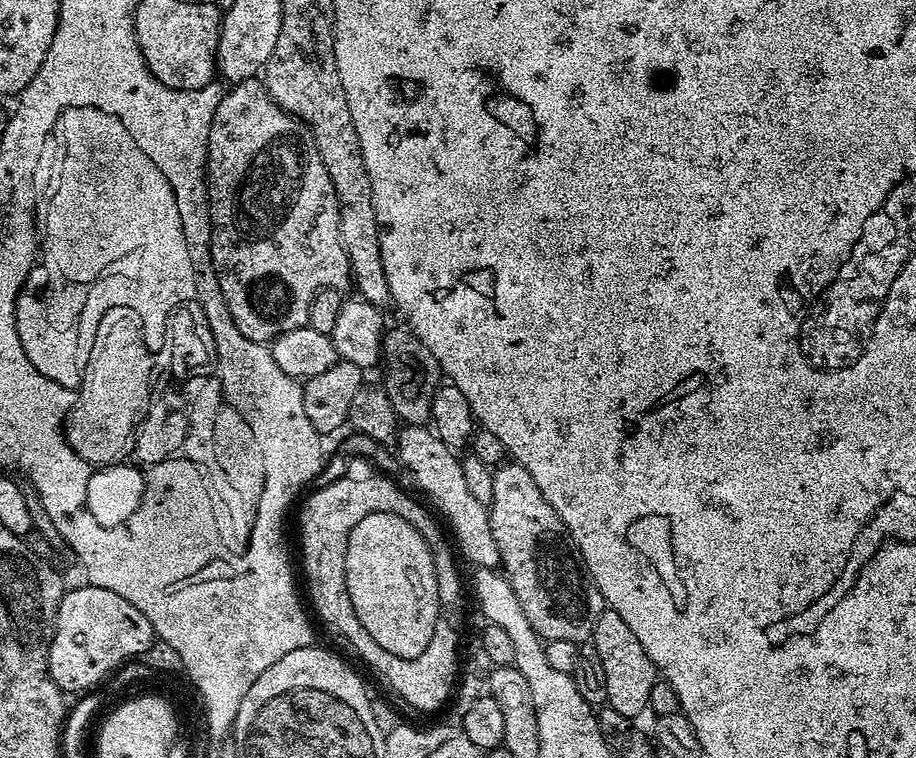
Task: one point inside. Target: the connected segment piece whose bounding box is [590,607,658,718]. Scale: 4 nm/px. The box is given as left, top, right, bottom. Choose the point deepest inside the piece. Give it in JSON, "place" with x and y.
{"place":[630,675]}

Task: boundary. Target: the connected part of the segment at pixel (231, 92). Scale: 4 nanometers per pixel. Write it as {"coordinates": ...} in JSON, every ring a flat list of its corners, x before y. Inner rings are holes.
{"coordinates":[[253,78,232,84,218,102,218,110,214,110,214,118,210,122,206,181,208,205,210,206,210,226,212,227,210,254,214,262,214,270,218,274,218,286,222,286,222,298,226,298,226,306,230,306,230,318,234,318,234,326,238,326,238,330,242,330,242,334,246,334,246,338,267,345,290,330,305,327,310,314,310,304,314,302,314,294,318,294,318,290,323,288,344,290,352,284,352,267,348,261,348,254,344,249,340,233,338,194,334,190,334,182,330,182,330,174,322,162,322,154,318,154,318,146,308,127,297,116,280,111,278,102,274,102,274,98,270,98,263,79]]}

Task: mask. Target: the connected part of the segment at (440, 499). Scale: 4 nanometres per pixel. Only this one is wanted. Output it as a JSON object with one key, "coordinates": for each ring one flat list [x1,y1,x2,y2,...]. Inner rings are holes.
{"coordinates":[[404,426,398,432,398,459,406,472,416,479,417,486,436,503,435,511,441,517,448,516,459,555,464,555,476,568,499,569,498,542,494,542,494,530,490,530,488,509,482,502,475,500,466,487,466,477,462,475,460,465,461,457,448,448,431,427]]}

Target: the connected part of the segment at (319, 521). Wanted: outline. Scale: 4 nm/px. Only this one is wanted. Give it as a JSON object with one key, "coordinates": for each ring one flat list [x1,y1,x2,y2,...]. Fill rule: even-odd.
{"coordinates":[[301,503,300,512,300,552,304,555,304,576,308,579,308,596,312,599,311,611,316,611,315,619,325,624,330,631,348,644,409,704,420,712,432,712,444,703,449,703,458,684,458,669,462,664,462,644,456,641,456,632,447,619,441,618,434,626,434,638,430,646,418,654,418,658,381,658,374,638,366,634,366,626,358,622,346,590,346,546,348,535,362,518,366,518,368,508,309,508]]}

